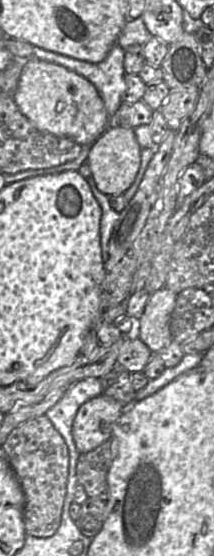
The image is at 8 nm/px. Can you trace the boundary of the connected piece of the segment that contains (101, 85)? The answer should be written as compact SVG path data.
M114 44L100 63L90 63L33 46L33 57L61 65L90 81L98 91L109 118L114 118L125 91L124 49Z

